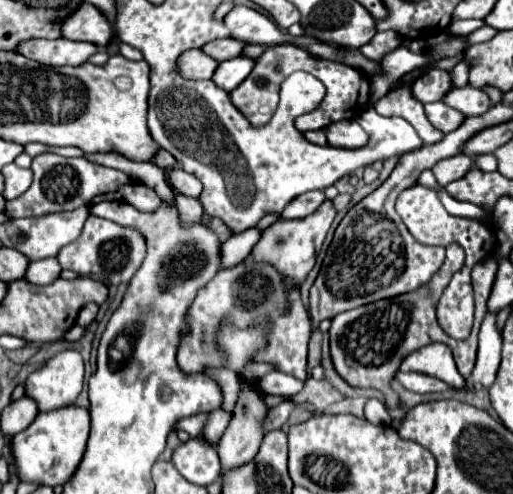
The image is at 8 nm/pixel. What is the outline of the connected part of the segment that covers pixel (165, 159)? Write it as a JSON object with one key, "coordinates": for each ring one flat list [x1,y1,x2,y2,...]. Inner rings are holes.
{"coordinates":[[157,149,157,153,155,153,155,157,151,159,151,163,157,165,157,167,161,167,161,169,165,169,167,165,177,165,177,161,175,161,169,153,165,153,163,149]]}

